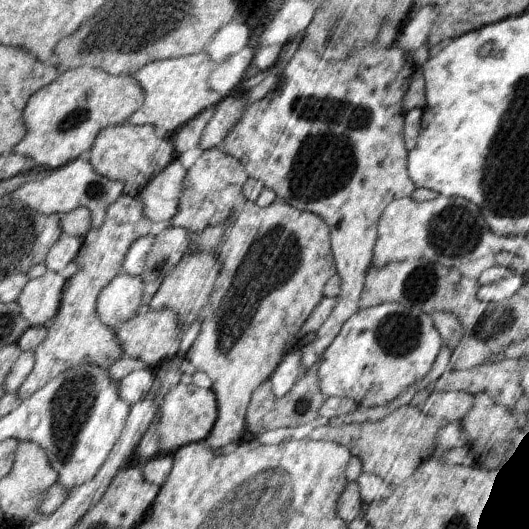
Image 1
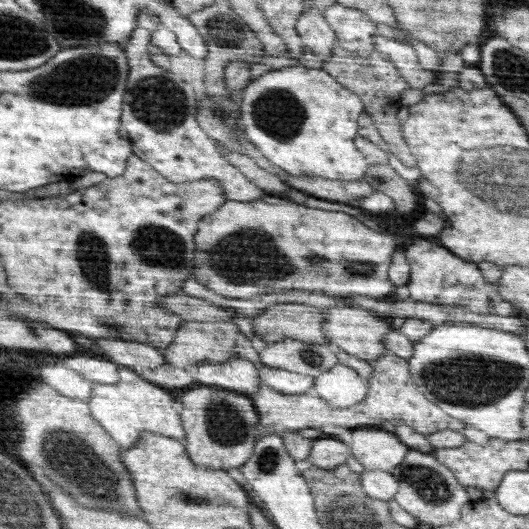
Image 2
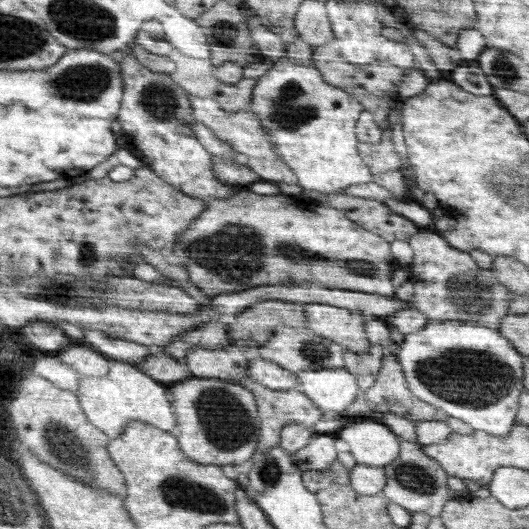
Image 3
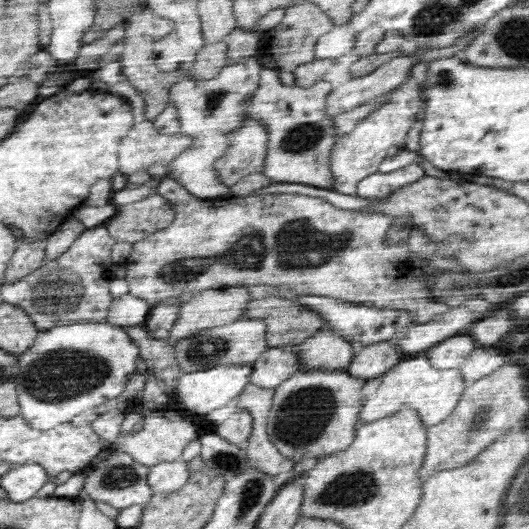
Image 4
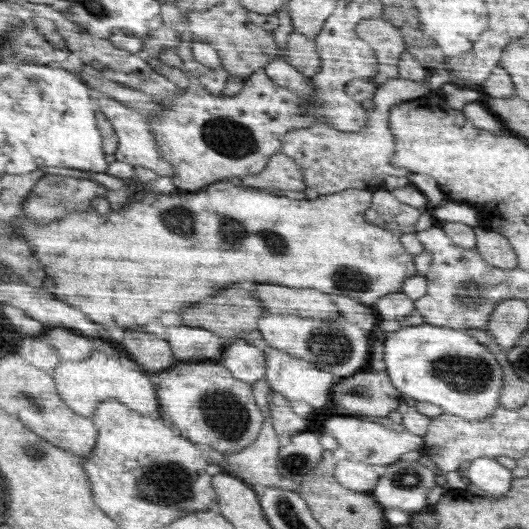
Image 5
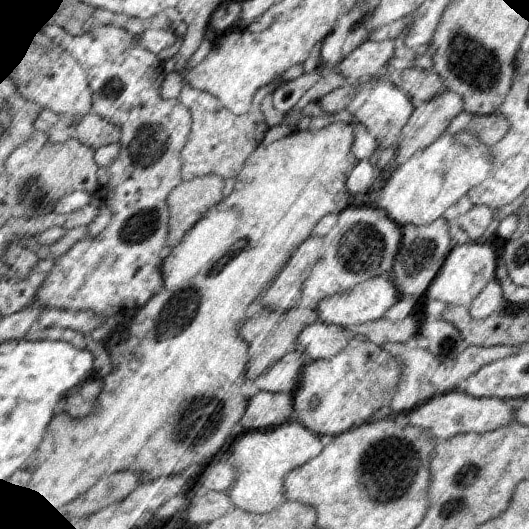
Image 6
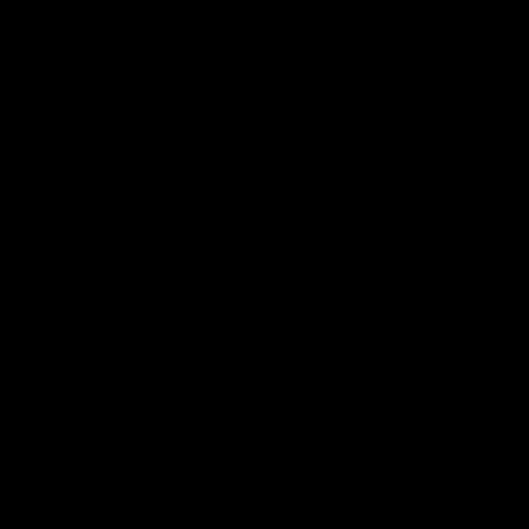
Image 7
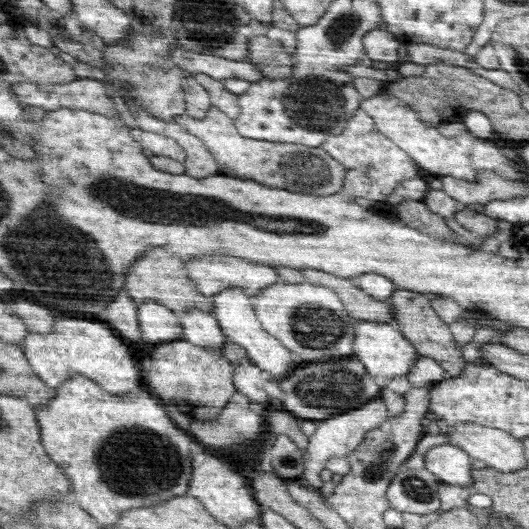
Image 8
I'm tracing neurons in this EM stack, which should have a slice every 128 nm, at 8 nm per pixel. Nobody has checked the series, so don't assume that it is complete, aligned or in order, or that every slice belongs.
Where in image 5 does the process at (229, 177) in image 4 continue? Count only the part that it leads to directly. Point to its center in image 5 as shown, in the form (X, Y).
(330, 160)

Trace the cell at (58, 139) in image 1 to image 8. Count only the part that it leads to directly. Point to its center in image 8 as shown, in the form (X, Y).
(123, 453)

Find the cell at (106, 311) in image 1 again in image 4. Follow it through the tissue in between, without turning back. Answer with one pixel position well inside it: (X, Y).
(200, 392)

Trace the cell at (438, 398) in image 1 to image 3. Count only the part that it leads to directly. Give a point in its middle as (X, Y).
(313, 25)

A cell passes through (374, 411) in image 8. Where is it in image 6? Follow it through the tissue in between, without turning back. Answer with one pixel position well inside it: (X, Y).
(469, 267)

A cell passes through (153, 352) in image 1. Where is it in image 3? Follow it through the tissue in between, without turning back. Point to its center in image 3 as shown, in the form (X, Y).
(347, 327)

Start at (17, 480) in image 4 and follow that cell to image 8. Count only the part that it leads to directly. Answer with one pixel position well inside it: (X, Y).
(448, 464)

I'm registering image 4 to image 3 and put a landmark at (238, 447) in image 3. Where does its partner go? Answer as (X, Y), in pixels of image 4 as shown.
(290, 447)

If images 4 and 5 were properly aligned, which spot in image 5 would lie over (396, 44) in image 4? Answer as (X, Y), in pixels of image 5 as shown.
(132, 44)

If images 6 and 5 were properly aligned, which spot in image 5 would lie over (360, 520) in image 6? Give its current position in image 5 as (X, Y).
(96, 479)

